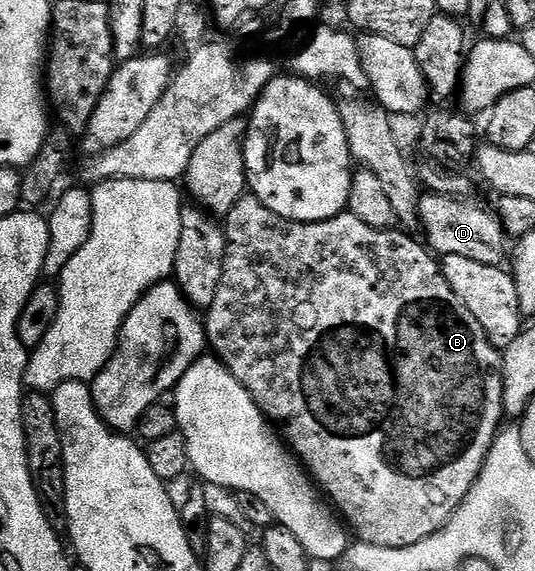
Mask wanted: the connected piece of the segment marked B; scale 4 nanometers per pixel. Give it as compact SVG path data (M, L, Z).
M246 196L240 198L233 205L229 214L224 215L223 225L225 227L225 235L227 236L223 280L213 305L208 307L207 314L209 314L209 318L206 317L204 319L207 342L211 350L213 346L212 353L220 358L221 363L233 373L235 380L239 380L239 384L243 384L243 388L247 388L247 392L255 400L257 407L265 413L270 423L278 424L277 422L281 422L282 428L285 429L286 435L284 434L284 437L287 439L290 451L296 455L301 465L305 467L309 477L319 487L322 495L335 507L336 513L343 519L346 527L360 541L372 546L378 546L379 548L407 548L411 544L419 544L419 540L427 540L427 536L439 532L448 524L449 519L460 508L465 497L471 492L471 488L477 483L477 477L481 474L481 469L485 467L485 461L489 456L489 449L495 439L497 439L497 432L502 429L503 419L505 418L505 409L503 408L504 373L502 351L496 350L489 343L489 337L485 335L485 329L479 324L479 320L475 320L475 316L471 316L471 312L467 312L463 300L459 300L459 296L455 296L451 284L447 284L447 280L443 276L440 261L420 241L417 243L415 239L408 238L405 234L400 234L400 232L405 233L400 229L376 230L371 228L371 224L359 220L359 216L352 212L337 214L333 218L328 218L325 222L292 222L286 218L279 217L275 212L271 212L271 208L264 206L258 198Z

